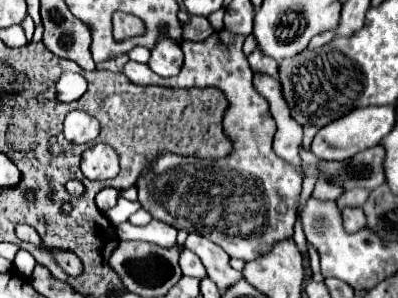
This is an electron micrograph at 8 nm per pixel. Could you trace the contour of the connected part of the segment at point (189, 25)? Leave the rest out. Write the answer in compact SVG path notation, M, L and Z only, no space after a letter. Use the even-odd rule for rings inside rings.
M191 17L187 23L181 23L181 29L181 41L203 41L213 33L213 27L205 17Z

